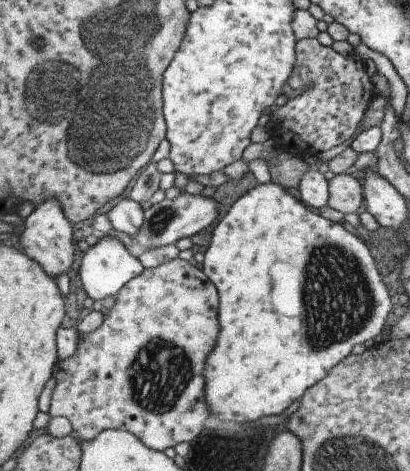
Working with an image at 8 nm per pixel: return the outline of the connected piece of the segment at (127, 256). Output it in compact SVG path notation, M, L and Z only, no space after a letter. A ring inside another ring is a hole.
M98 235L93 245L89 245L81 255L78 275L81 288L91 300L100 300L113 296L126 282L135 278L142 270L142 264L138 258L133 257L116 237L111 235Z

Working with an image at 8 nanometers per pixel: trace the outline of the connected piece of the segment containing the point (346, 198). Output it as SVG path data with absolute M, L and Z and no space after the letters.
M349 174L334 175L327 181L327 205L341 214L358 214L362 209L362 194L360 182Z

